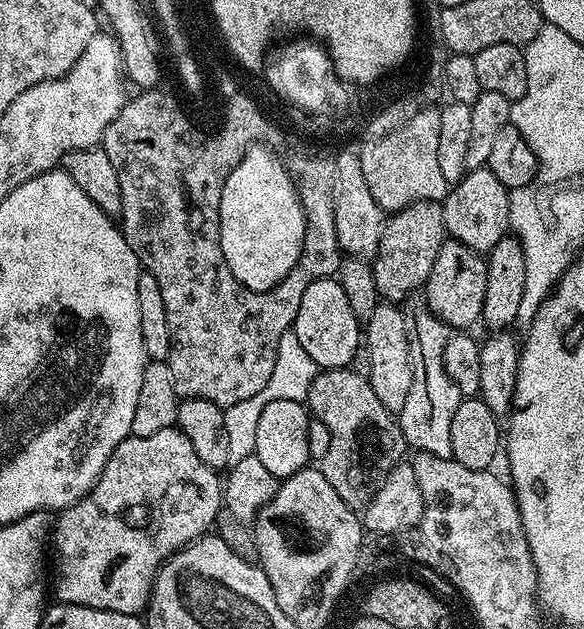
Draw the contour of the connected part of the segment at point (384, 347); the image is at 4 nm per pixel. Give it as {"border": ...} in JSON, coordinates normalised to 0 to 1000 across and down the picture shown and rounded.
{"border":[[[654,479],[646,483],[642,498],[635,498],[635,504],[622,520],[622,545],[623,550],[632,550],[628,601],[635,618],[642,618],[642,631],[649,631],[656,650],[663,650],[670,657],[685,657],[690,644],[697,644],[697,625],[704,625],[704,599],[707,598],[700,566],[700,515],[695,496],[690,498],[687,493],[685,486]]]}

